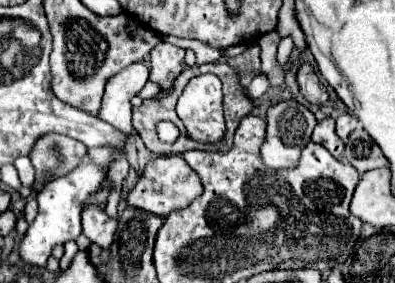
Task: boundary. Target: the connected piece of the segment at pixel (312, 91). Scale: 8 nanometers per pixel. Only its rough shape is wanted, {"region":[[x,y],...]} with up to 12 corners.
{"region":[[309,62],[297,70],[299,92],[309,104],[325,104],[329,94]]}

